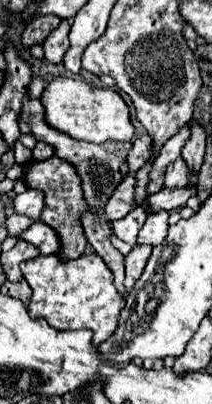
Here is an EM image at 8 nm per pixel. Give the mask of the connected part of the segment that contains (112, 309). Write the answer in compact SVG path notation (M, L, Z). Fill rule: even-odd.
M96 253L82 255L74 261L62 261L56 255L40 255L28 263L22 263L20 269L32 287L32 301L28 305L30 317L46 319L46 323L54 329L92 329L94 345L100 345L116 331L124 299L114 287L112 271Z

